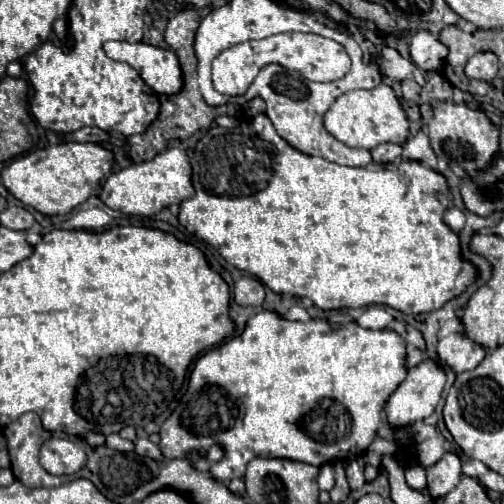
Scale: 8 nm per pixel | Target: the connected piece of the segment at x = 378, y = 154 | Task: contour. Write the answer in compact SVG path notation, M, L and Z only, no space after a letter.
M388 143L388 145L378 145L378 147L374 147L374 149L370 151L374 163L392 163L392 161L396 161L396 159L400 157L400 153L402 153L400 145L392 145L392 143Z

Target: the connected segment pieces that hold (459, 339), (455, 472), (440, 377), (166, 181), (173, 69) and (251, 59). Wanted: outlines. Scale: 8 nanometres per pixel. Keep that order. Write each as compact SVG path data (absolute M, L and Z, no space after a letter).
M452 333L442 339L438 339L436 345L438 359L448 365L452 371L462 373L468 369L474 369L486 355L486 351L468 339L464 333Z
M444 453L434 465L426 469L426 491L432 501L440 501L462 477L460 459L454 453Z
M424 361L416 367L410 367L408 377L394 389L394 393L384 403L384 413L386 413L388 425L396 425L396 429L400 429L400 425L410 425L414 421L422 421L428 415L432 415L442 397L444 383L446 383L446 375L442 371L442 367L432 361Z
M170 147L170 149L154 155L148 161L128 165L128 167L112 173L102 187L100 199L106 207L110 207L114 211L150 217L168 205L182 203L184 199L188 199L194 193L192 183L188 179L188 169L190 167L188 167L188 161L186 161L186 155L182 153L182 149Z
M106 41L102 45L102 51L112 61L126 61L156 93L174 95L182 89L180 65L176 61L176 55L168 49L160 49L148 43Z
M278 33L260 41L242 41L218 53L210 63L212 89L226 97L244 95L252 79L256 77L256 69L268 63L278 63L288 69L294 69L302 73L308 81L332 81L332 79L340 79L342 73L346 73L350 61L342 45L332 39L320 37L316 33Z

